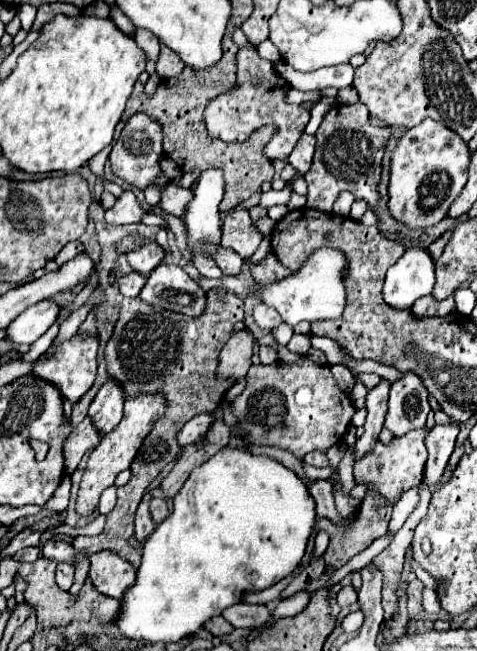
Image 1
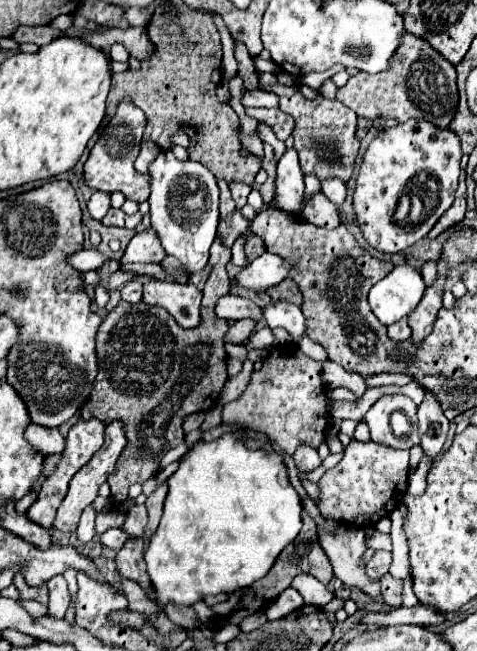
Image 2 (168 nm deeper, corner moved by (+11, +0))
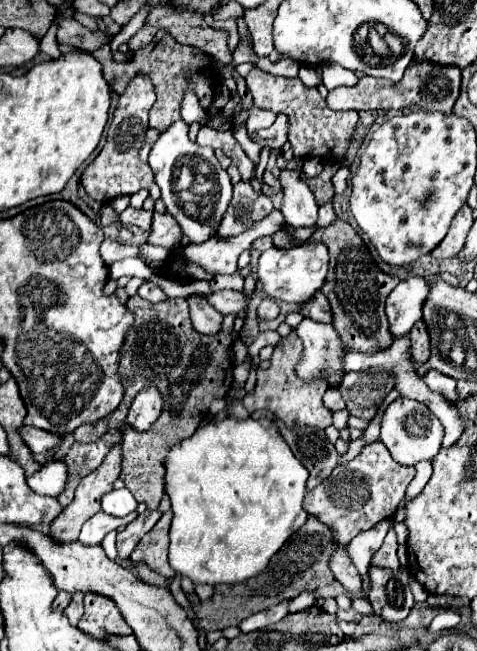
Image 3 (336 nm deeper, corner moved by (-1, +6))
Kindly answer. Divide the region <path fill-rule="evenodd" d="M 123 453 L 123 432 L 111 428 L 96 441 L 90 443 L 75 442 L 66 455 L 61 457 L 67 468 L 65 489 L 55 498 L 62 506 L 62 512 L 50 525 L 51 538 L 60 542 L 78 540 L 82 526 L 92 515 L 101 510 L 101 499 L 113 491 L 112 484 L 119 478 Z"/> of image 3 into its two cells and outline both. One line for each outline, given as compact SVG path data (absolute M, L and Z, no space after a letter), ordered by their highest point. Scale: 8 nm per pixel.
M111 428L96 441L90 443L75 442L71 445L68 453L61 457L67 468L65 489L55 497L62 508L68 506L73 500L80 480L94 471L106 458L112 447L121 440L123 440L122 430Z
M123 440L119 441L112 447L111 451L102 460L102 463L94 471L91 471L86 477L80 480L80 484L76 487L73 500L68 506L62 509L62 512L52 521L50 525L51 538L60 542L71 542L78 540L82 526L92 515L101 510L101 499L103 495L107 495L113 491L112 484L119 478L121 472L123 453Z

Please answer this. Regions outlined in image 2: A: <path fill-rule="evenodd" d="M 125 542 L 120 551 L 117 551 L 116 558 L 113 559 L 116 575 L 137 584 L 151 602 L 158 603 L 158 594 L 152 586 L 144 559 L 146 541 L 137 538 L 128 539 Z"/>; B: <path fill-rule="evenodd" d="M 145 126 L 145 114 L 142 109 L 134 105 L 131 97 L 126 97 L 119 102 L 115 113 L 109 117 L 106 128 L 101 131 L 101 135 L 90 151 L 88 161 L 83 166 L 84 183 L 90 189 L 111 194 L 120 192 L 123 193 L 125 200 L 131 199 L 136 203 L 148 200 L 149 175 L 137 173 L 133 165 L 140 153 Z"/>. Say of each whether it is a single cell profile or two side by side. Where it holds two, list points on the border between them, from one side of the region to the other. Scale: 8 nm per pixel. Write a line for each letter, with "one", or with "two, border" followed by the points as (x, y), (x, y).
A: one
B: one

